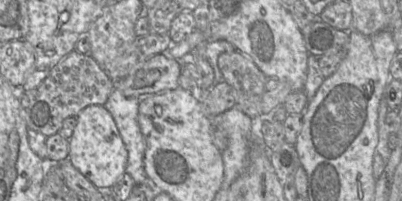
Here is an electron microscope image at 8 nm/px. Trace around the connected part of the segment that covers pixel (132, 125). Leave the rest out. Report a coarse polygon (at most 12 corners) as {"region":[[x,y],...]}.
{"region":[[119,89],[104,107],[128,151],[126,173],[136,185],[148,178],[139,97]]}

